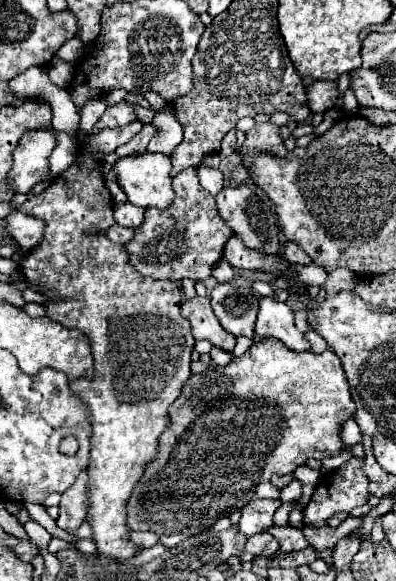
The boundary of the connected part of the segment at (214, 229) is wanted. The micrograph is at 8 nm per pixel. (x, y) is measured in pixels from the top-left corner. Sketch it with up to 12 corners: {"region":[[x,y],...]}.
{"region":[[196,168],[124,244],[156,280],[206,280],[234,232]]}

